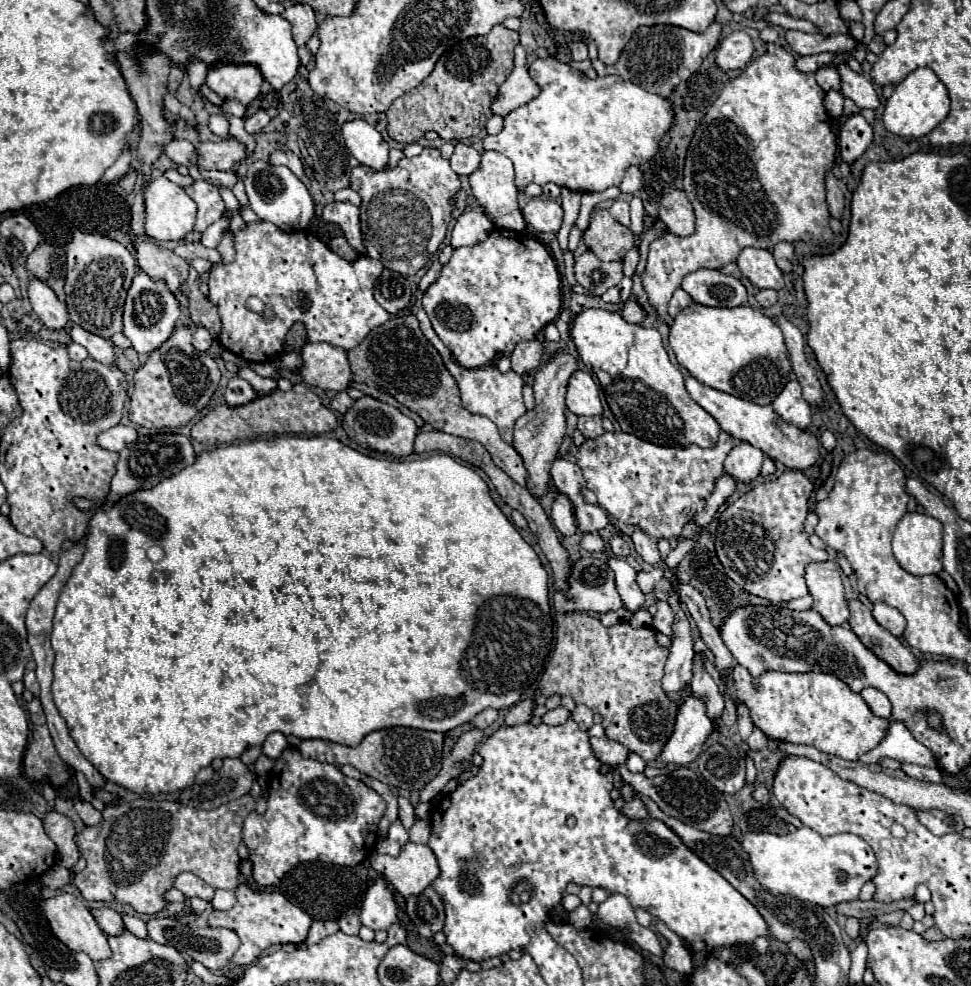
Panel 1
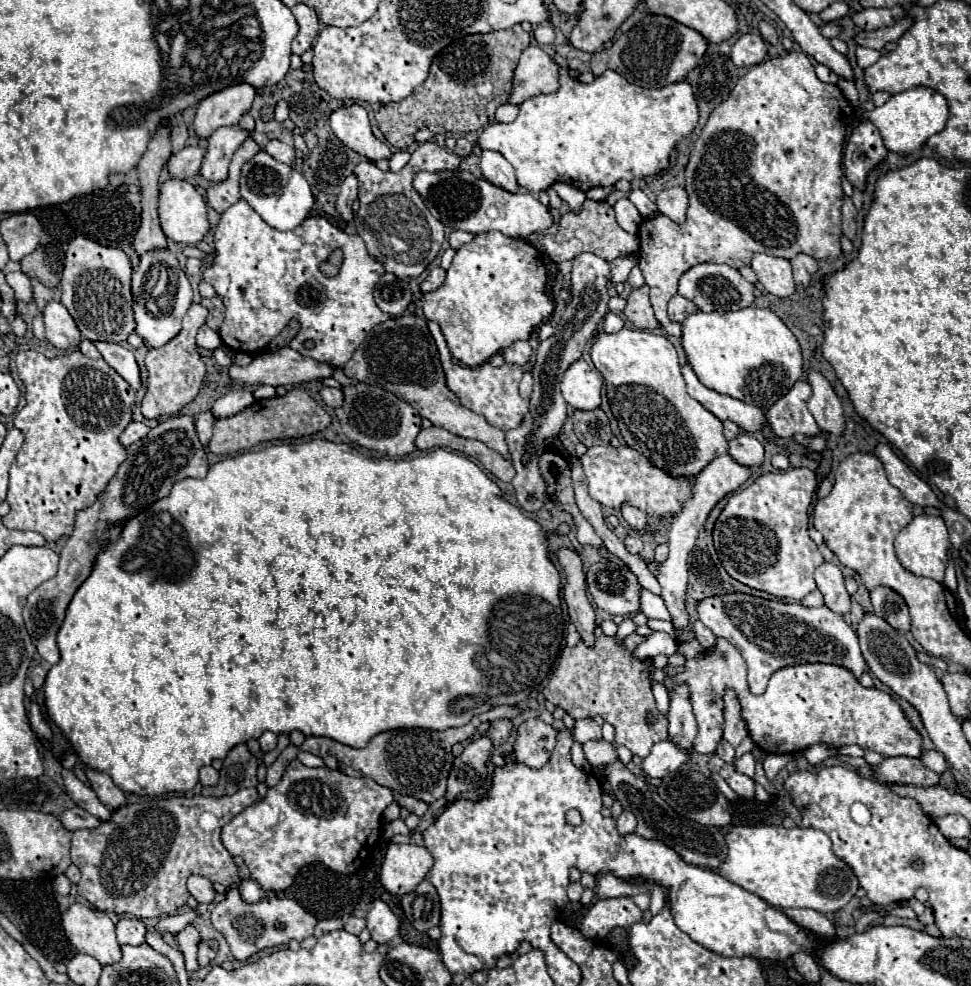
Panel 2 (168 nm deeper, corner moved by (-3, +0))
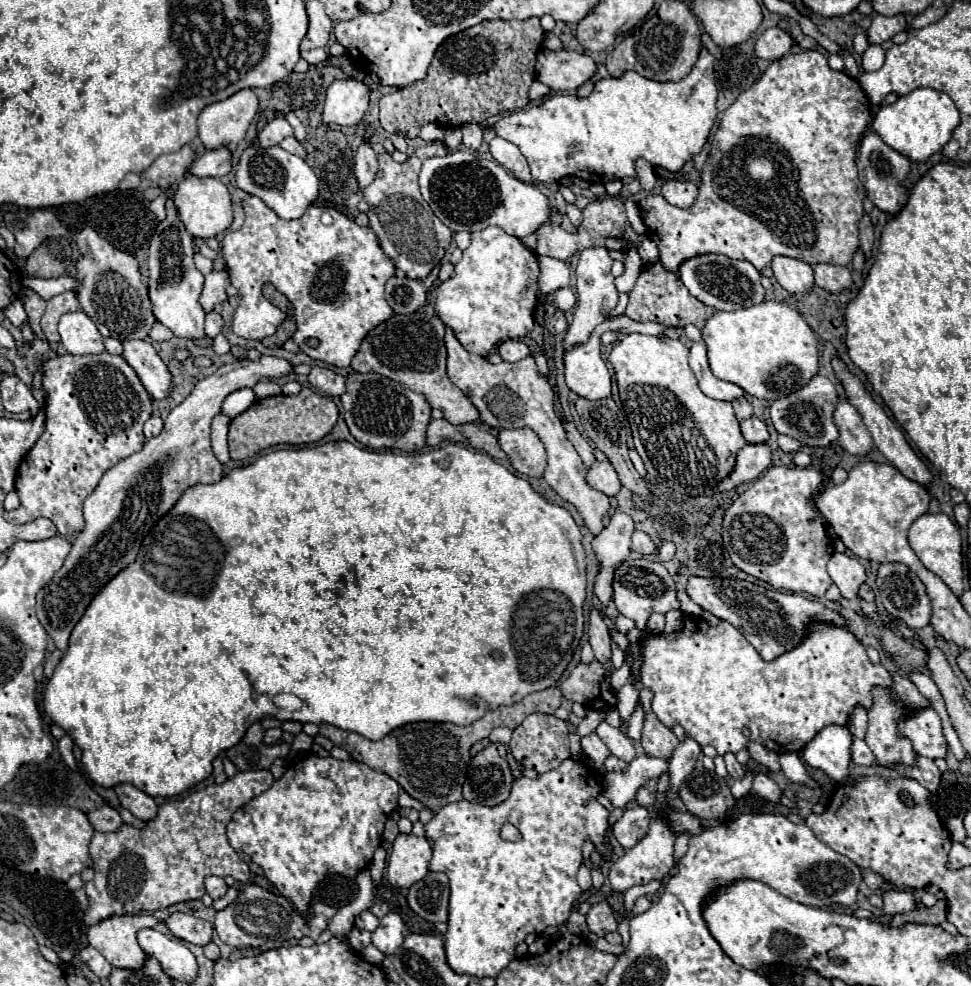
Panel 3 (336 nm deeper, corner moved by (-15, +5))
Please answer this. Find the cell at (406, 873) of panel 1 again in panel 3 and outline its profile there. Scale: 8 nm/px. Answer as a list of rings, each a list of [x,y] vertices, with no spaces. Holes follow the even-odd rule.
[[[398,834],[388,856],[386,878],[394,888],[410,888],[428,874],[432,848],[426,838],[414,834]]]

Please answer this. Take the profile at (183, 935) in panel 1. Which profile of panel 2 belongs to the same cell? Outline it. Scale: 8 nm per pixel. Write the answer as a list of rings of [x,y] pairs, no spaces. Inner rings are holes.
[[[202,939],[198,943],[198,963],[200,963],[200,967],[210,965],[212,959],[216,957],[216,953],[218,953],[218,941],[216,939],[206,939],[206,941]]]

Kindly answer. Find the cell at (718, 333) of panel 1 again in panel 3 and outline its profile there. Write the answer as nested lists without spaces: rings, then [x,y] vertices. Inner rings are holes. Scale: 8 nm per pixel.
[[[762,302],[736,312],[716,312],[706,320],[702,340],[708,346],[708,360],[714,376],[738,384],[744,392],[778,400],[808,384],[818,374],[818,342],[814,330],[798,310],[782,302]]]

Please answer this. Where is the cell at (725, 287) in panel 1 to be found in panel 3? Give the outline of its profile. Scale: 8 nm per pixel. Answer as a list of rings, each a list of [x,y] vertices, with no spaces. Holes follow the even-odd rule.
[[[700,254],[684,260],[678,266],[680,280],[692,296],[716,310],[742,310],[764,302],[764,288],[760,284],[760,272],[744,260],[732,260],[724,254]]]

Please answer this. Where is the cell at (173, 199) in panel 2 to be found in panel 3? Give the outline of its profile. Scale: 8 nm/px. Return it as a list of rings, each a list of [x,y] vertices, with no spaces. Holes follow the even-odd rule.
[[[186,176],[174,194],[174,204],[178,208],[178,214],[186,226],[186,230],[194,238],[214,238],[222,232],[226,232],[232,224],[232,200],[228,188],[218,178],[196,178]]]

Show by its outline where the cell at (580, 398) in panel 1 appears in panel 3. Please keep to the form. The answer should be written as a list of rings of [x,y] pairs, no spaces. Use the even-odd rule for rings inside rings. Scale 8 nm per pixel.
[[[614,316],[604,320],[602,324],[598,324],[594,328],[594,332],[590,334],[586,344],[576,344],[574,348],[564,352],[564,376],[566,376],[566,386],[576,392],[578,396],[584,396],[588,400],[602,400],[604,396],[610,396],[610,372],[606,362],[600,360],[600,336],[606,330],[628,330],[628,332],[638,332],[638,334],[650,334],[650,336],[666,336],[668,326],[658,324],[658,322],[636,322],[630,320],[628,316]],[[630,326],[630,330],[628,330]]]

